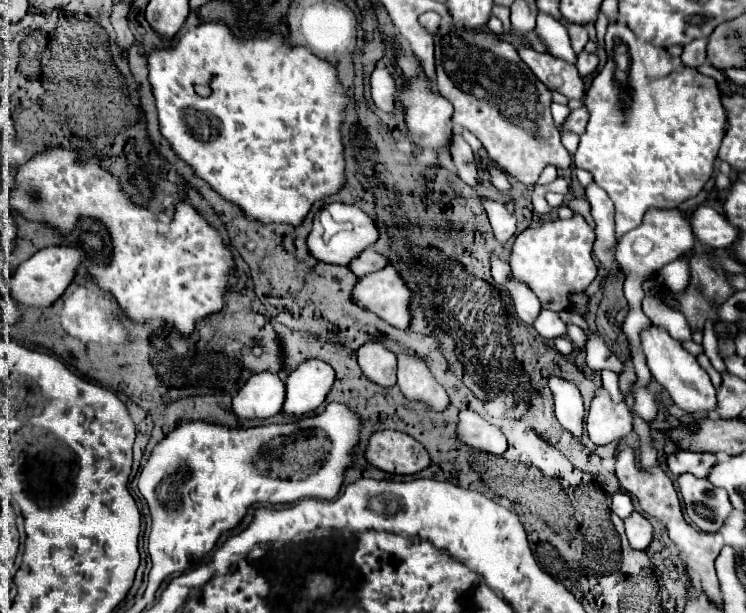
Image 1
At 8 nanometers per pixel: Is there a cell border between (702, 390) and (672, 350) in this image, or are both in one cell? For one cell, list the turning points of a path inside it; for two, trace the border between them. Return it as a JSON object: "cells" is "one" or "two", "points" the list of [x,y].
{"cells":"one","points":[[689,371]]}

